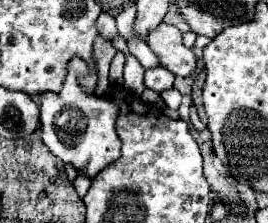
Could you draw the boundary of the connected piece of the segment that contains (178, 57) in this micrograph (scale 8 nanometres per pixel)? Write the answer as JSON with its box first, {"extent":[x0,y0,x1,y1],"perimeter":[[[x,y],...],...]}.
{"extent":[147,24,195,76],"perimeter":[[[159,24],[147,36],[149,48],[159,58],[159,64],[177,76],[191,76],[195,70],[195,54],[183,46],[177,26]]]}

